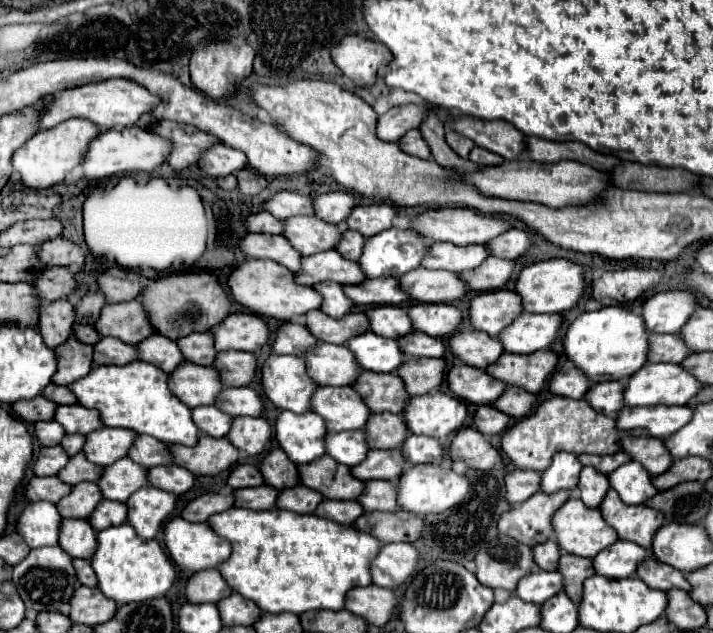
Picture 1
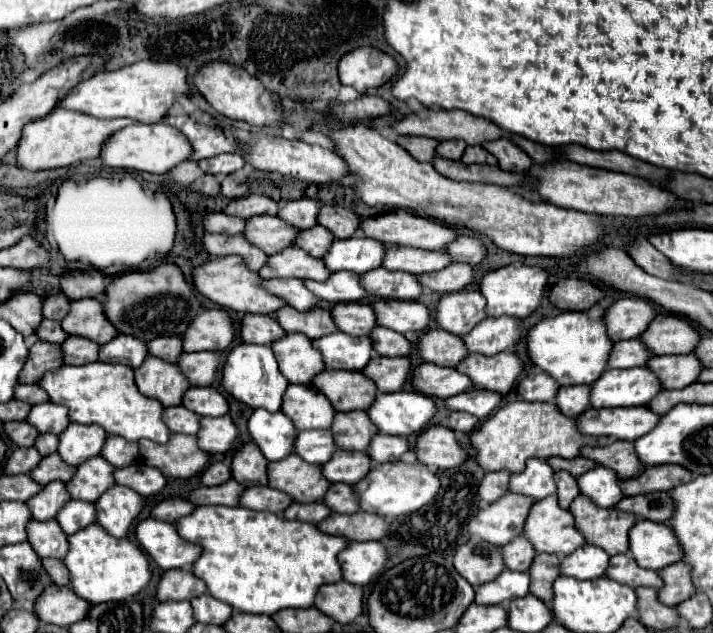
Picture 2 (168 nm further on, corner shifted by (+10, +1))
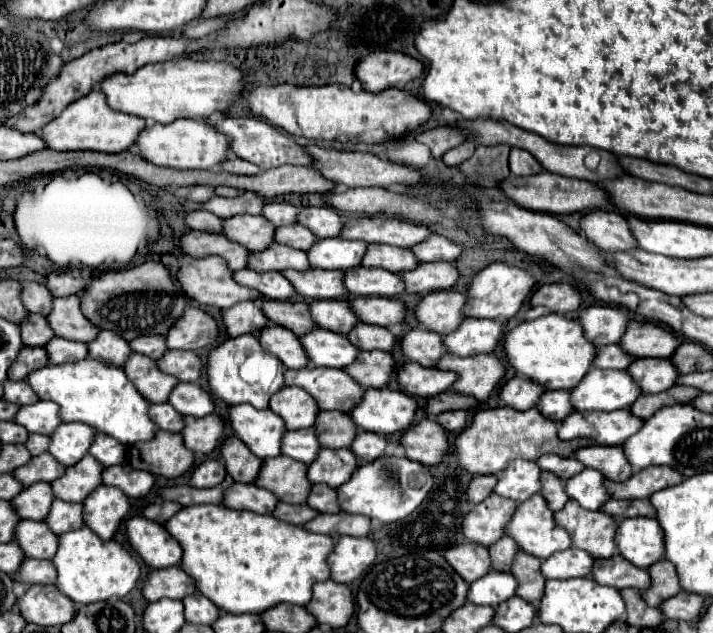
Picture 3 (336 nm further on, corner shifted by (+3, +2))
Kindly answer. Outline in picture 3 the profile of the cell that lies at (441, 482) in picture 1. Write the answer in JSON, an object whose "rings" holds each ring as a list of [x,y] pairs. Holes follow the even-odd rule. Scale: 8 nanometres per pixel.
{"rings":[[[379,457],[371,463],[359,465],[353,471],[351,479],[339,485],[335,491],[339,495],[337,503],[341,511],[365,515],[381,523],[393,523],[411,515],[423,503],[423,497],[427,497],[431,485],[433,477],[427,473],[425,465],[415,463],[407,457]]]}

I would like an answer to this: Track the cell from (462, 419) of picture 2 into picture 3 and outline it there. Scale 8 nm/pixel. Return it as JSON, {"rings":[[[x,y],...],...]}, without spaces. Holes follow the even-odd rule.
{"rings":[[[457,409],[457,411],[445,411],[437,417],[437,423],[445,429],[445,431],[461,431],[467,425],[467,413]]]}

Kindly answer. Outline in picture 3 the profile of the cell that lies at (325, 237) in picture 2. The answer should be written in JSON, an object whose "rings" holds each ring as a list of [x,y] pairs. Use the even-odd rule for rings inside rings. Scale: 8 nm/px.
{"rings":[[[293,223],[293,225],[285,225],[285,227],[277,227],[273,233],[273,241],[283,243],[293,249],[307,251],[315,243],[315,235],[309,229],[305,229],[303,225]]]}

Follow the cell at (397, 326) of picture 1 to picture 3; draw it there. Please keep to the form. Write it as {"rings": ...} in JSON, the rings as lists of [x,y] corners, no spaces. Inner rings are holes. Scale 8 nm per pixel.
{"rings":[[[313,301],[309,305],[311,319],[317,327],[329,329],[333,333],[347,333],[357,323],[355,313],[351,313],[351,307],[347,301]]]}

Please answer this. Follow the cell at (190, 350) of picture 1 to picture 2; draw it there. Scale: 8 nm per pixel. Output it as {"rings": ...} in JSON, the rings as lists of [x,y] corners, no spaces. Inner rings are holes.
{"rings":[[[164,336],[164,338],[154,338],[148,342],[148,350],[152,356],[162,358],[166,362],[178,364],[184,348],[182,348],[182,338],[180,336]]]}

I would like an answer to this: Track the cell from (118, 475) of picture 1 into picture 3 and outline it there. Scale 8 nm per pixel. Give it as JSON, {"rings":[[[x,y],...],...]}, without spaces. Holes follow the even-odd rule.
{"rings":[[[85,455],[79,463],[65,469],[65,473],[51,483],[51,489],[57,499],[69,501],[69,503],[81,503],[87,493],[97,489],[101,485],[99,473],[103,467],[91,457]]]}

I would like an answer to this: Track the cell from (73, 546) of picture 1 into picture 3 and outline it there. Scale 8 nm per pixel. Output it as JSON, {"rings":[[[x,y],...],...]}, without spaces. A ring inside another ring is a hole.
{"rings":[[[19,521],[15,527],[15,539],[25,557],[51,559],[55,555],[57,535],[47,529],[43,521]]]}

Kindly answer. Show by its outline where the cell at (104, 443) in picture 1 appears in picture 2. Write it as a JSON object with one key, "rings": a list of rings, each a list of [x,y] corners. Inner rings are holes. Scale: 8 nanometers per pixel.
{"rings":[[[72,422],[64,430],[64,434],[60,434],[58,452],[68,464],[78,466],[88,458],[98,456],[102,452],[106,438],[108,434],[102,426],[80,426]]]}

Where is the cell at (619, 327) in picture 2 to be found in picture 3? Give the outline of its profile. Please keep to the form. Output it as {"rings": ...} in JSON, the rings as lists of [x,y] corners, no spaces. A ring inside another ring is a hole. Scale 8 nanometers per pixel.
{"rings":[[[591,305],[579,315],[579,325],[589,343],[595,347],[619,343],[625,327],[627,327],[627,313],[619,307],[609,305]]]}

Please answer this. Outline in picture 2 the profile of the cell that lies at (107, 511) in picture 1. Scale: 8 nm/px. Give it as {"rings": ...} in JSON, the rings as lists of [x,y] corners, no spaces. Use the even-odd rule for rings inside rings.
{"rings":[[[72,500],[68,502],[68,506],[64,506],[64,510],[60,510],[56,520],[66,534],[74,534],[80,528],[86,528],[88,524],[96,522],[96,506],[92,502]]]}

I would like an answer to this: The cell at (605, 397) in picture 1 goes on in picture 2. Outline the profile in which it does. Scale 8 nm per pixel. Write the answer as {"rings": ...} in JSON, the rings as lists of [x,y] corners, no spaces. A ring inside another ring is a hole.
{"rings":[[[562,386],[556,396],[556,404],[564,414],[570,418],[576,418],[584,414],[592,404],[590,404],[590,386]]]}

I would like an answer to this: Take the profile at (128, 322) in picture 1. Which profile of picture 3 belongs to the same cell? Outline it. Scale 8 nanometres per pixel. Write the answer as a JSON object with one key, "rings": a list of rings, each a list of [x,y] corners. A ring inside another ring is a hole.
{"rings":[[[77,295],[53,299],[53,309],[47,315],[47,323],[57,337],[69,341],[93,341],[99,333],[99,329],[83,317]]]}

